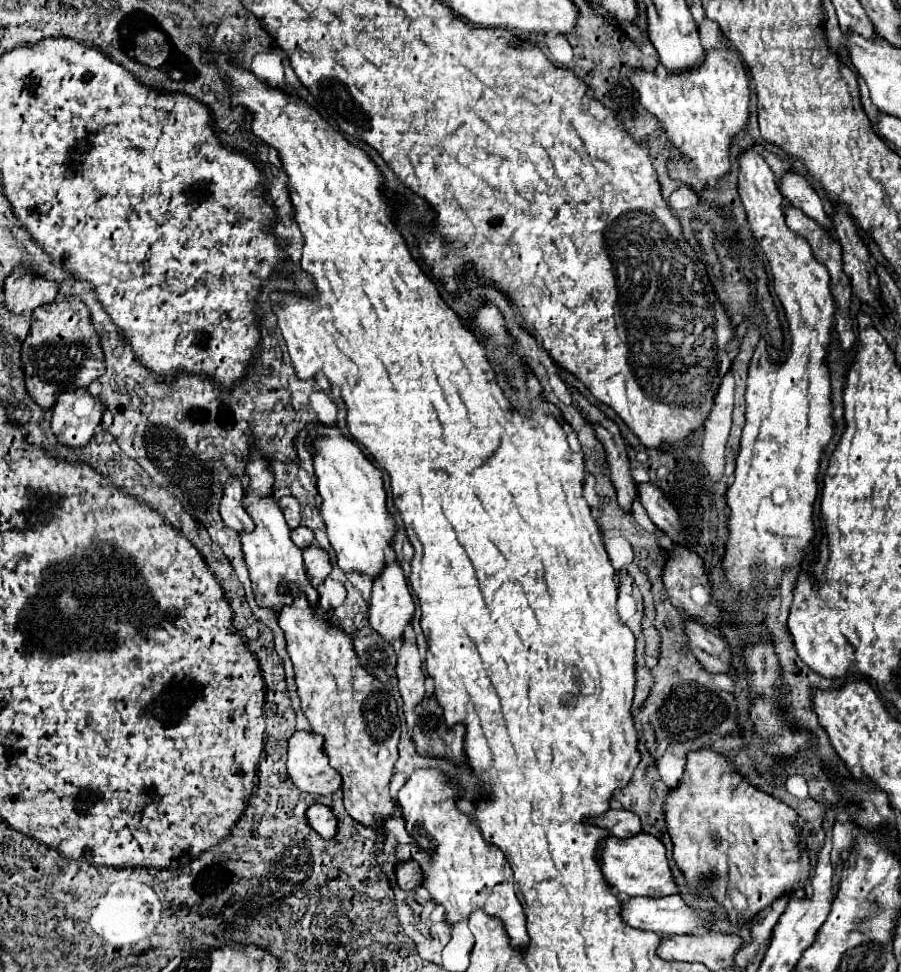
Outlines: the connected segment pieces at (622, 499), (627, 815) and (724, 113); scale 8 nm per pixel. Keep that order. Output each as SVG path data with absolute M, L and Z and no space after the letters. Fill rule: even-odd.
M596 425L594 431L596 431L596 437L606 447L606 459L610 463L612 483L618 491L618 503L626 513L632 513L632 503L638 497L636 497L636 481L634 481L632 471L630 471L632 467L630 467L630 459L628 459L628 453L626 453L626 443L624 443L624 439L618 431L616 431L616 439L602 425Z
M610 809L602 817L598 817L594 821L594 825L600 825L600 827L608 829L618 839L628 839L628 837L634 837L636 833L642 831L640 817L634 815L632 811L626 811L626 809L618 809L618 811Z
M708 49L704 61L682 73L660 75L644 67L630 69L630 83L640 93L642 105L658 117L670 141L684 153L682 161L668 163L670 177L680 179L696 191L708 185L708 179L718 179L730 171L728 147L730 139L748 123L748 77L744 65L734 49ZM700 113L704 113L700 117Z

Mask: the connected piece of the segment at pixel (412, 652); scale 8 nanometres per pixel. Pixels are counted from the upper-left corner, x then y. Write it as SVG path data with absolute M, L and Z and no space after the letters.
M404 637L402 647L398 649L396 675L398 675L398 689L404 699L406 723L408 723L408 729L412 731L412 725L416 719L414 707L424 697L424 673L422 673L422 661L418 655L418 647L408 637Z

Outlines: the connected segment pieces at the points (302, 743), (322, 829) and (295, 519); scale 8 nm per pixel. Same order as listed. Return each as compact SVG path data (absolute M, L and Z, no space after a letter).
M294 731L288 739L288 775L306 793L332 795L340 789L342 777L330 767L322 737L312 731Z
M314 803L308 809L308 821L310 821L312 829L324 839L332 839L336 835L336 831L338 831L338 819L332 813L332 809L326 807L326 805Z
M290 495L290 497L282 497L280 499L280 507L284 511L284 517L286 517L286 523L290 529L296 529L300 525L300 505L298 501Z

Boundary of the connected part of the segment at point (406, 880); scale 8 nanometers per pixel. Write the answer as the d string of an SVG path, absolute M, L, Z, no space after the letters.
M402 861L396 865L396 877L398 877L398 885L404 891L412 891L422 887L420 881L424 881L424 877L420 877L420 865L416 865L416 861Z

